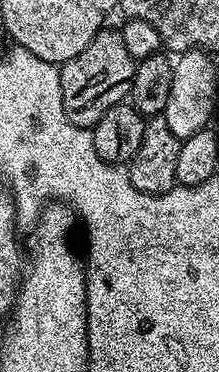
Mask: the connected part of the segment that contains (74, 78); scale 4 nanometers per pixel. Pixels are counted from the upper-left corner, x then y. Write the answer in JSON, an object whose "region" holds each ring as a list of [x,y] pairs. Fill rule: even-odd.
{"region":[[[103,27],[93,42],[89,42],[89,46],[77,54],[77,58],[65,62],[59,68],[63,109],[69,122],[82,128],[94,128],[109,106],[124,103],[131,95],[131,79],[137,62],[129,50],[125,50],[122,31],[118,27],[111,27]]]}

